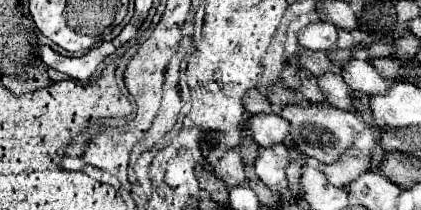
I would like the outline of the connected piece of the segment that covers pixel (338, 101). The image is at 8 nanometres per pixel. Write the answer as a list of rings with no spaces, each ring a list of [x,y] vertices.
[[[326,72],[324,76],[318,78],[318,84],[322,86],[322,92],[330,106],[340,108],[340,110],[354,110],[354,98],[350,94],[352,90],[346,86],[340,74]]]

